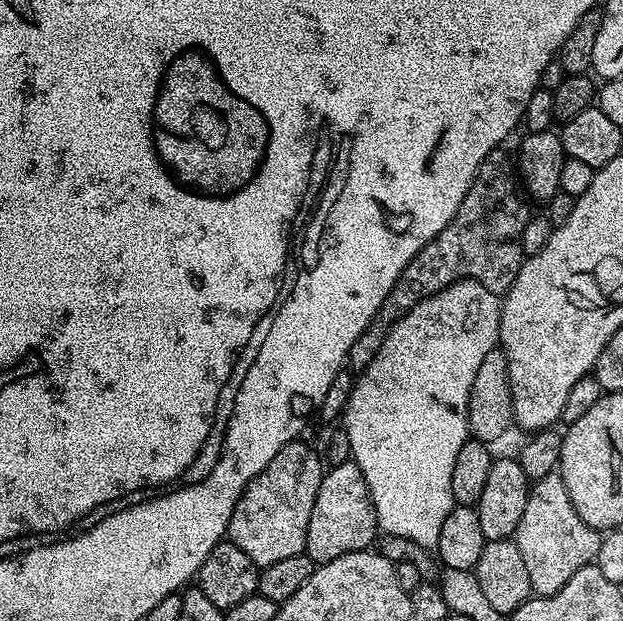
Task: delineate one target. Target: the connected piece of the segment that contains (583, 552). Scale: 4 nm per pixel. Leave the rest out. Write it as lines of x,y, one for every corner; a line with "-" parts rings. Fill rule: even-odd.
557,471
531,483
520,526
516,526
512,537
524,558
534,596
551,596
564,590
568,578
572,578
576,570
597,561
602,538
599,529
588,526
588,522
576,514
576,506
572,506
572,498
568,498
568,490

